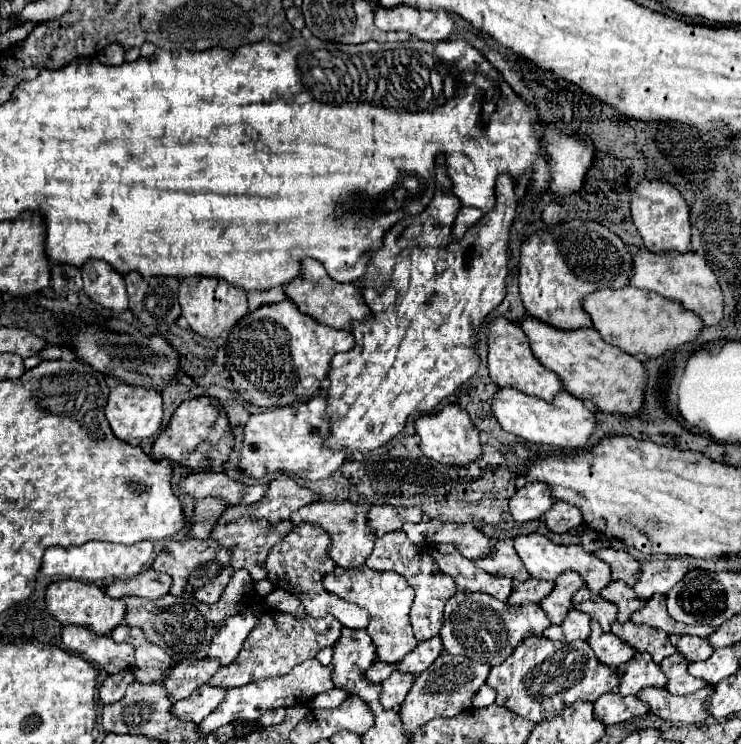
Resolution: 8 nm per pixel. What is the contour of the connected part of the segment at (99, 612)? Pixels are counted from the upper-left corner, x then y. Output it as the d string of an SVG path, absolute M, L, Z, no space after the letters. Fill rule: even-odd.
M56 580L48 586L46 600L48 610L58 622L84 626L96 634L110 634L124 620L124 600L110 598L108 594L104 594L104 588L96 584L76 580Z

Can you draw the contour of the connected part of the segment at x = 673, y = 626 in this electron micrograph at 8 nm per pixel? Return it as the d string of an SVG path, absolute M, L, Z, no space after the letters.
M654 594L644 608L640 608L638 612L632 614L632 622L636 624L650 624L658 630L664 630L666 634L692 634L692 636L700 636L700 638L708 638L716 628L714 626L702 626L702 624L694 624L694 626L686 626L676 622L668 612L666 612L666 596L664 594Z

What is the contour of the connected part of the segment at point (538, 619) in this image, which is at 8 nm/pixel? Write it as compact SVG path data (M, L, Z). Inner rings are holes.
M458 592L446 602L444 624L440 628L440 638L444 650L450 654L464 654L480 664L496 666L504 662L520 642L528 636L542 636L542 632L550 626L542 606L538 604L522 604L512 606L508 602L496 600L488 594L480 592Z

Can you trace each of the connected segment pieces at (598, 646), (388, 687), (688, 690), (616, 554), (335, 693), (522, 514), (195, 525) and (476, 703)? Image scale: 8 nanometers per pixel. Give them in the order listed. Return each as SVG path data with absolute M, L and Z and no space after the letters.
M596 620L592 622L592 634L588 638L588 644L596 652L598 660L602 664L608 664L610 668L618 668L622 662L630 660L636 652L630 646L624 646L624 642L620 642L620 638L616 638L616 634L602 632L602 628Z
M394 670L392 676L388 676L384 682L380 682L382 692L380 692L380 702L384 710L400 710L404 704L404 698L408 690L412 688L412 682L416 680L414 674L404 674L400 670Z
M682 654L668 656L660 662L660 668L668 678L668 686L666 686L668 692L672 692L676 696L686 696L686 694L692 694L692 692L708 686L708 682L700 682L700 678L692 678L688 674L688 664L690 662Z
M602 548L602 550L596 552L596 556L610 564L610 568L612 568L612 580L622 580L628 586L636 584L636 578L640 574L640 564L638 564L638 560L632 554L628 554L624 550Z
M334 688L332 692L326 692L326 694L320 694L312 700L312 708L334 708L334 706L340 706L350 694L344 694L344 690L340 688Z
M526 482L510 498L510 514L516 522L528 522L540 518L554 504L548 484L544 482Z
M204 498L196 502L196 512L192 518L192 528L190 528L190 536L192 538L200 538L206 540L210 538L216 522L220 520L220 516L224 514L224 510L230 508L228 502L224 502L222 498Z
M484 684L484 686L474 694L472 706L474 706L474 708L484 708L484 706L494 704L494 700L496 700L496 692L494 692L488 684Z

